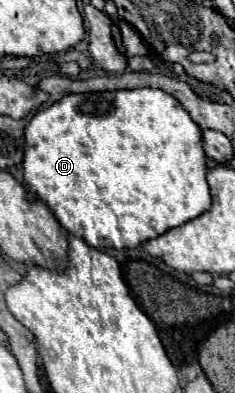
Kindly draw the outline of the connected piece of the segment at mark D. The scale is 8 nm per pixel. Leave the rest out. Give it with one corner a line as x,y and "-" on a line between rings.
138,88
138,90
114,90
114,92
96,92
96,94
68,94
62,100
54,102
50,108
38,110
34,118
26,124
24,128
24,182
26,182
26,198
30,202
44,202
54,218
60,222
60,226
76,236
84,238
86,244
98,248
98,250
122,250
122,248
136,248
152,238
158,238
170,228
182,226
188,220
198,218
204,214
210,204
210,190
206,182
206,156
202,150
202,136
200,136
200,126
192,122
188,112
180,106
180,102
154,88

